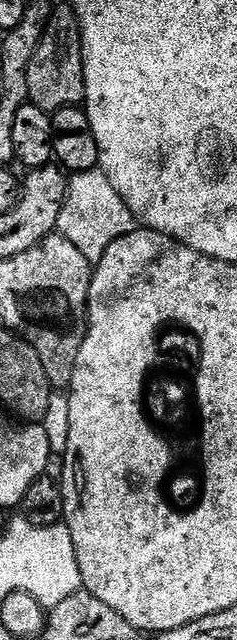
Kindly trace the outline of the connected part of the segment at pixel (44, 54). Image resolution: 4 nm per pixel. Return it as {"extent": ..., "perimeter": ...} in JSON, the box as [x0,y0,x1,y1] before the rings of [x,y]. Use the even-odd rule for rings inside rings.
{"extent":[27,21,86,112],"perimeter":[[[52,21],[49,29],[44,32],[27,70],[28,88],[32,92],[33,105],[47,112],[62,110],[66,106],[81,107],[86,101],[82,33],[78,31],[77,21],[58,22]]]}

